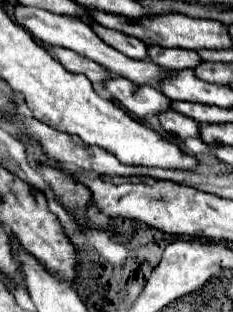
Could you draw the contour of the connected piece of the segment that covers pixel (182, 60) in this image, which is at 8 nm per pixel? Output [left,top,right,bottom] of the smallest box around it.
[149,46,201,70]

